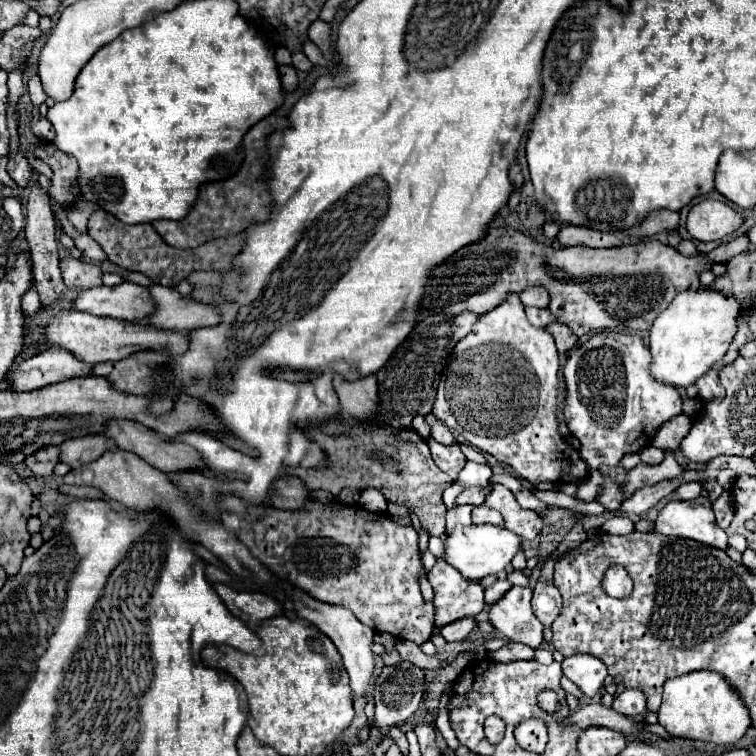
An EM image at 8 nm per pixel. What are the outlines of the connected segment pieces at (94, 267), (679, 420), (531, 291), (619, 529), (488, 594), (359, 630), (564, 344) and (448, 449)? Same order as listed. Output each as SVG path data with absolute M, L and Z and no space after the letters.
M63 258L61 260L61 274L63 274L63 282L67 286L81 286L81 288L91 288L91 286L99 286L101 282L101 268L99 264L93 262L83 262L77 258Z
M679 414L677 418L671 418L663 426L659 426L651 446L661 450L675 450L689 430L691 430L691 418L685 414Z
M541 286L527 288L525 292L521 292L521 302L523 302L523 306L547 308L547 304L549 304L549 292L545 292L545 288L541 288Z
M613 516L613 518L609 518L609 520L601 526L601 530L603 530L603 532L607 532L607 534L623 536L623 534L633 532L633 530L635 530L635 526L633 526L631 518L627 518L627 516Z
M497 580L493 586L489 586L489 588L485 590L485 604L487 604L487 606L493 606L497 600L501 600L501 598L507 594L509 588L511 588L509 580Z
M293 590L293 604L295 604L297 614L301 618L313 622L321 632L325 632L333 640L333 644L337 646L339 654L343 656L345 670L347 670L347 674L351 678L351 690L353 690L353 694L355 696L365 696L367 690L369 690L369 686L371 686L371 678L373 678L373 670L375 670L375 654L371 650L375 632L369 626L361 624L351 610L347 610L343 606L323 604L323 602L307 596L301 590Z
M551 322L545 330L555 338L555 344L557 344L559 354L567 354L567 352L573 350L573 348L577 346L577 342L579 342L579 336L573 334L573 330L571 330L567 324Z
M429 438L427 444L429 444L429 450L431 450L431 456L433 456L435 464L437 464L443 472L447 472L451 478L455 478L457 472L459 472L459 470L465 466L465 462L467 462L467 458L465 458L463 452L461 452L461 446L459 446L457 442L451 444L451 446L445 446L445 444L439 444L439 442L433 440L433 438Z

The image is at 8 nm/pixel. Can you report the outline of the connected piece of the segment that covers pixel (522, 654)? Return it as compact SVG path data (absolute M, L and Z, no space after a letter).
M507 642L505 646L501 646L499 650L491 652L489 658L493 662L515 662L515 660L531 660L533 658L533 650L525 644L517 644L517 642Z

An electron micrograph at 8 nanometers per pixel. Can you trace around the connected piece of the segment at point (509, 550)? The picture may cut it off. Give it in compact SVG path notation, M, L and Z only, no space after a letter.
M459 526L445 540L445 562L449 562L453 568L457 568L465 578L469 578L469 580L481 580L483 576L499 574L501 570L505 570L505 566L511 564L513 556L519 550L521 550L521 538L517 534L513 534L511 530L503 528L503 526Z

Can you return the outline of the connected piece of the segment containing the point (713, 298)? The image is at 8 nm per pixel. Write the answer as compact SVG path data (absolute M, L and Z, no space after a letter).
M697 290L681 292L661 316L655 318L649 330L649 350L653 356L651 376L667 386L683 390L699 380L715 362L719 362L737 332L737 312L741 306L721 292Z

